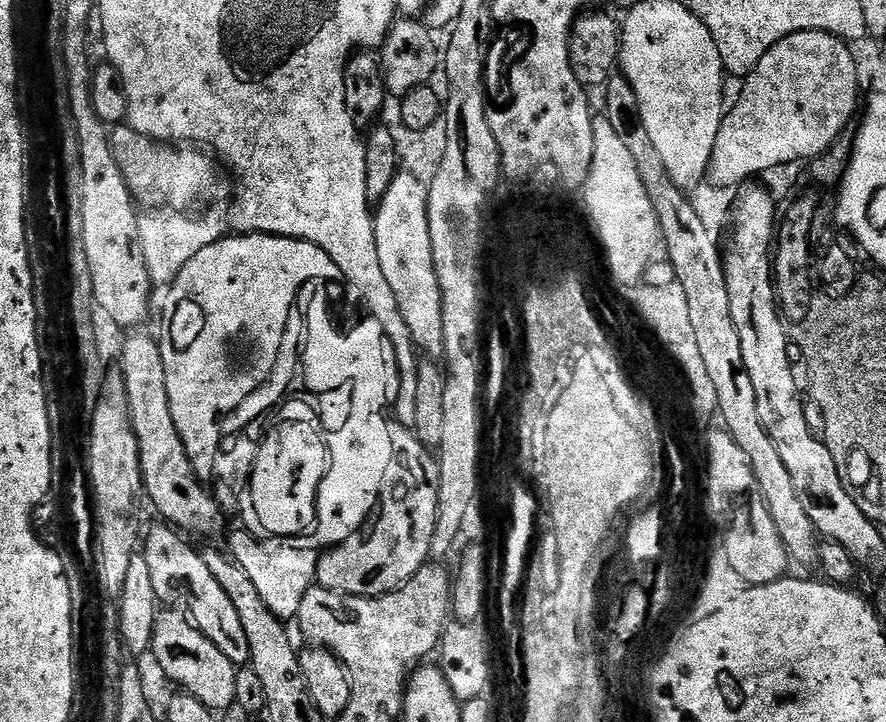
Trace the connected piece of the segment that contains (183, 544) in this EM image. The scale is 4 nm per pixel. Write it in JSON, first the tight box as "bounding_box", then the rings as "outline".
{"bounding_box":[142,523,252,665],"outline":[[[159,523],[149,532],[147,529],[142,540],[142,554],[146,558],[146,566],[150,566],[150,579],[154,582],[157,601],[164,606],[176,606],[181,600],[183,611],[199,632],[206,634],[206,638],[210,638],[210,642],[214,642],[214,646],[218,646],[232,664],[247,665],[252,658],[250,642],[246,642],[246,629],[238,618],[238,610],[234,610],[234,602],[230,602],[226,590],[218,586],[214,574],[210,574],[210,566],[206,566],[203,555],[195,552],[175,527]]]}

